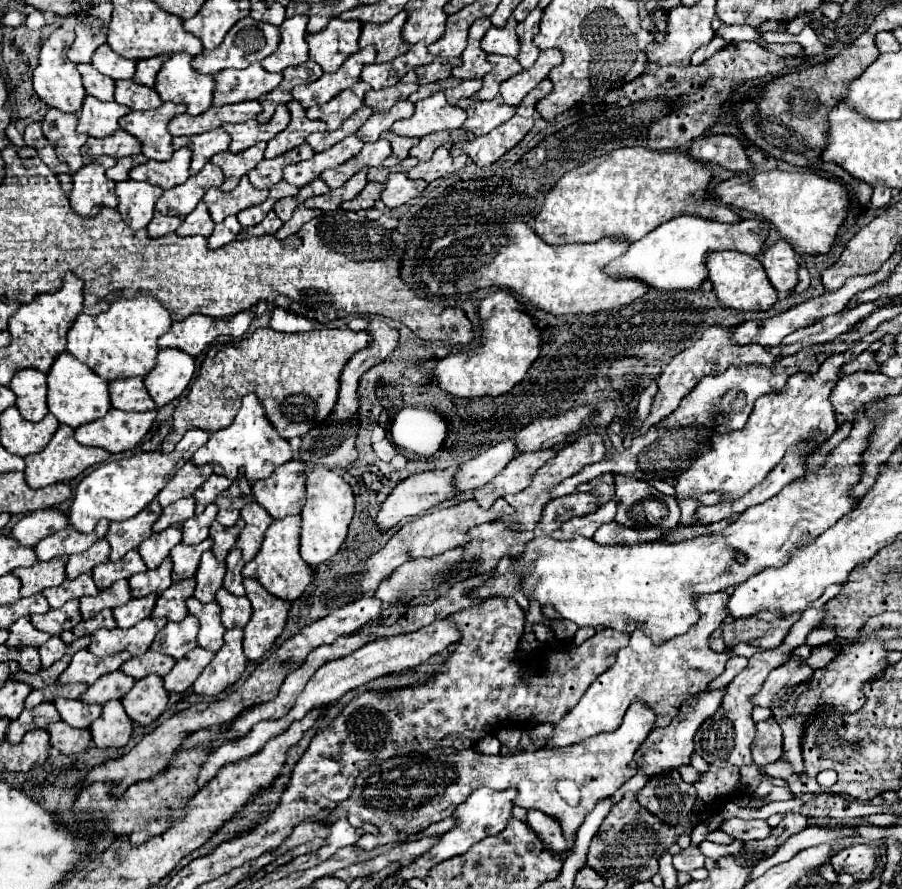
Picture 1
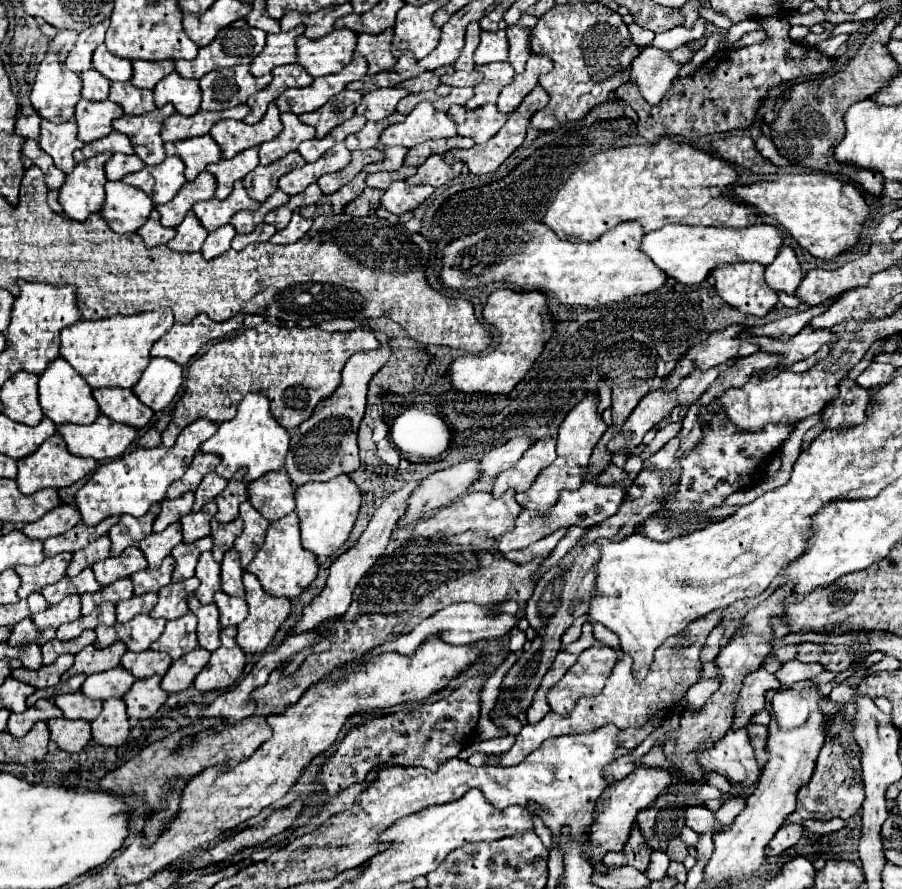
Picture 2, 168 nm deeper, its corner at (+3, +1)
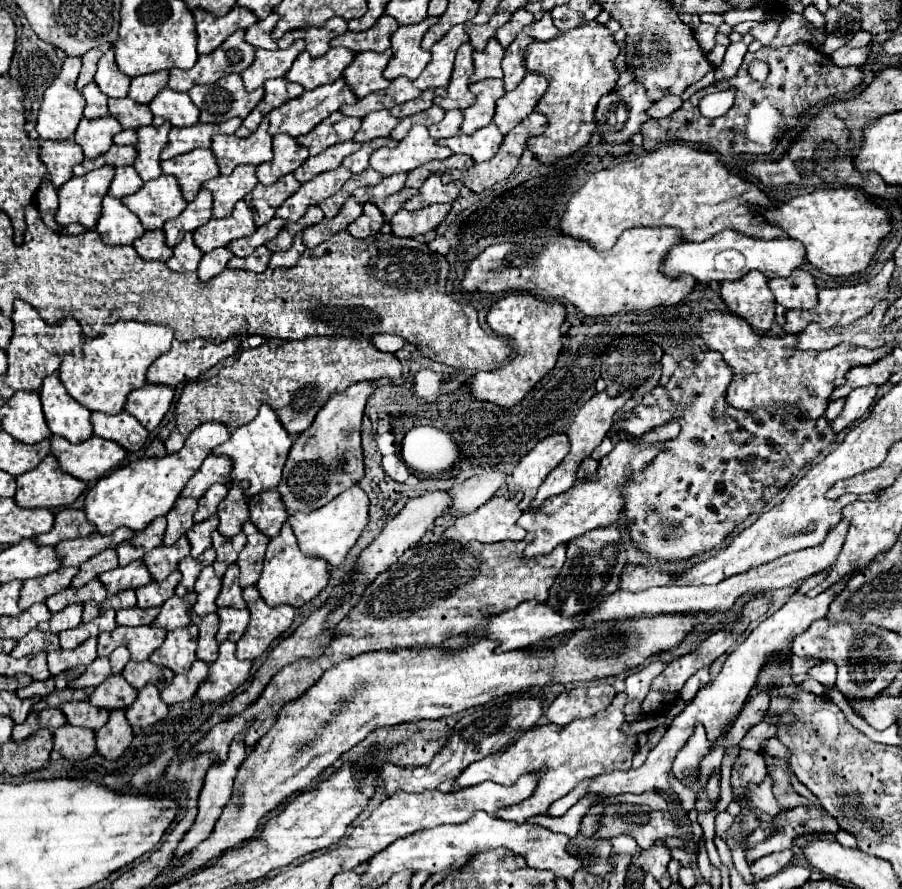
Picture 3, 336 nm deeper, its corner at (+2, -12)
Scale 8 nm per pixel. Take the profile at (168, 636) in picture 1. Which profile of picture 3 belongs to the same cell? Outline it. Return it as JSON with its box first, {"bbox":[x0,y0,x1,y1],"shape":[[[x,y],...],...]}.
{"bbox":[150,623,198,673],"shape":[[[194,623],[176,631],[168,631],[164,643],[150,655],[150,661],[168,667],[174,673],[184,673],[196,659],[196,641],[198,629]]]}

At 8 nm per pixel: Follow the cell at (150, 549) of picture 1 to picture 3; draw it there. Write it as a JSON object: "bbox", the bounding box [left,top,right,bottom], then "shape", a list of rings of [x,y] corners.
{"bbox":[144,537,190,581],"shape":[[[182,537],[172,547],[162,545],[156,547],[154,551],[148,551],[148,555],[144,555],[144,563],[154,581],[164,581],[172,571],[178,569],[178,563],[188,555],[190,555],[190,543],[186,537]]]}

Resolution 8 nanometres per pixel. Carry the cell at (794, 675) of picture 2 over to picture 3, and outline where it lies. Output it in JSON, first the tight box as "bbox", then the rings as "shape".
{"bbox":[808,661,836,685],"shape":[[[822,661],[820,665],[814,665],[808,671],[808,675],[814,677],[816,681],[820,681],[822,685],[834,685],[836,683],[836,665],[828,663],[828,661]]]}

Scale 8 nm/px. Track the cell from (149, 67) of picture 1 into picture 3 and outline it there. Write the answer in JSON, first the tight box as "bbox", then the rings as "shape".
{"bbox":[128,71,168,103],"shape":[[[160,71],[160,73],[148,73],[148,75],[140,75],[134,77],[130,83],[130,93],[128,97],[134,99],[136,103],[150,103],[150,99],[162,91],[168,83],[168,71]]]}

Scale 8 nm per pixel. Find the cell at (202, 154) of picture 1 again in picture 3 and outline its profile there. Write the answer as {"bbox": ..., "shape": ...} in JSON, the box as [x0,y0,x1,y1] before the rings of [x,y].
{"bbox":[162,149,220,201],"shape":[[[198,149],[174,159],[162,161],[162,173],[176,177],[180,191],[186,201],[192,201],[200,191],[202,183],[220,175],[216,159],[210,149]]]}

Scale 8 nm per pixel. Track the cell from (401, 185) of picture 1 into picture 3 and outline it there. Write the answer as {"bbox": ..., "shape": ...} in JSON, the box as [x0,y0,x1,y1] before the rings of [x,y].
{"bbox":[392,203,452,237],"shape":[[[444,203],[444,205],[430,205],[424,207],[420,211],[406,211],[400,209],[394,217],[392,217],[392,233],[398,237],[418,237],[424,235],[432,229],[436,229],[448,215],[448,211],[452,209],[452,205]]]}

